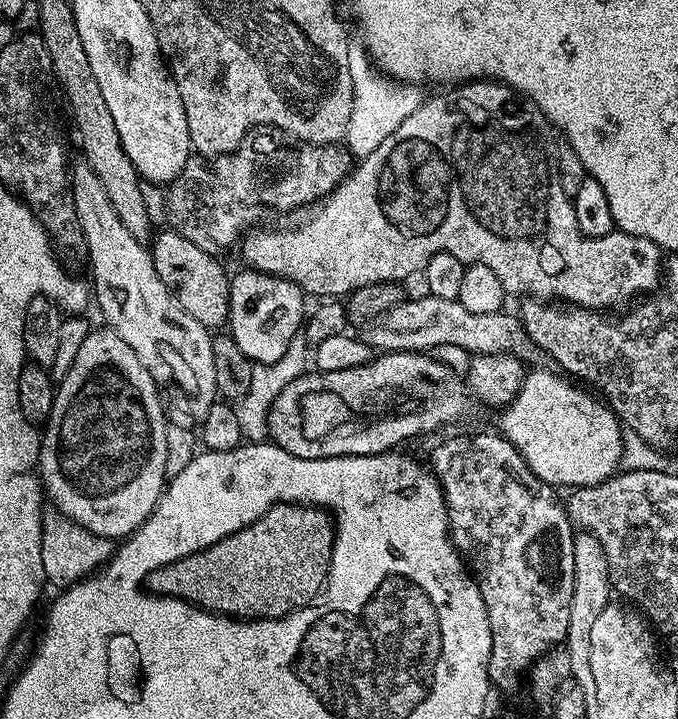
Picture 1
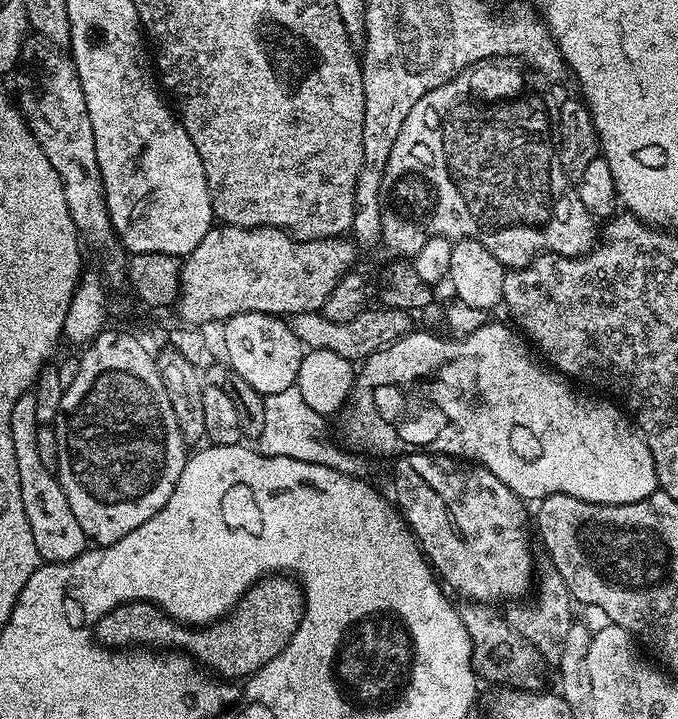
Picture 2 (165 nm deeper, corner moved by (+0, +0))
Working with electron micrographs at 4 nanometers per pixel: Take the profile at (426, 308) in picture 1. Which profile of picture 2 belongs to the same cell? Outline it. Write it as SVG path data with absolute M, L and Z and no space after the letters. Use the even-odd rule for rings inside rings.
M372 306L358 314L358 318L350 318L350 322L330 322L330 318L320 312L307 312L291 317L290 323L294 334L304 343L305 349L332 350L351 362L362 362L370 354L413 331L412 320L413 317L400 308Z

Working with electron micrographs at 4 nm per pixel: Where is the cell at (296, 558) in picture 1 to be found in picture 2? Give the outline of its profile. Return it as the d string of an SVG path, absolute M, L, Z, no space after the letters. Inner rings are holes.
M273 574L265 576L257 584L252 584L244 591L236 604L231 605L227 615L221 616L210 624L193 630L179 620L164 615L157 604L148 604L145 600L131 600L129 604L120 604L112 608L94 625L94 636L105 648L127 650L133 646L149 646L154 650L179 650L192 657L197 665L203 666L209 673L215 674L225 682L240 682L266 666L294 638L298 626L304 617L304 590L291 575Z

